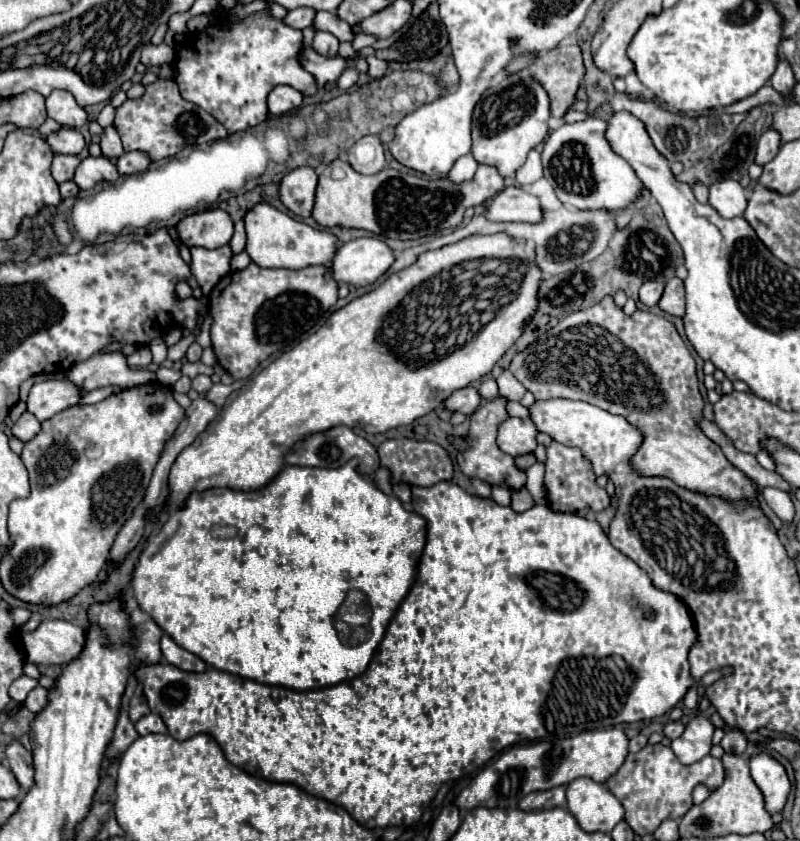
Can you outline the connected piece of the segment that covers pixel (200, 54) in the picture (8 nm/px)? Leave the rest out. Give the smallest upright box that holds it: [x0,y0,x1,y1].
[176,10,316,134]

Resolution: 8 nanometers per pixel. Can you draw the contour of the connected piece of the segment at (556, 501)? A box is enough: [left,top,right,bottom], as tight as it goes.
[544,440,610,512]

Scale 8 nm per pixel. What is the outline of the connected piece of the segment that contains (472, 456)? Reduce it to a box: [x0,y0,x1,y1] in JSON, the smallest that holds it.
[458,396,526,488]

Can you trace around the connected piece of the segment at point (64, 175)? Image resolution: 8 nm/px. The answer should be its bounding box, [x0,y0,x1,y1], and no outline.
[52,154,80,184]

